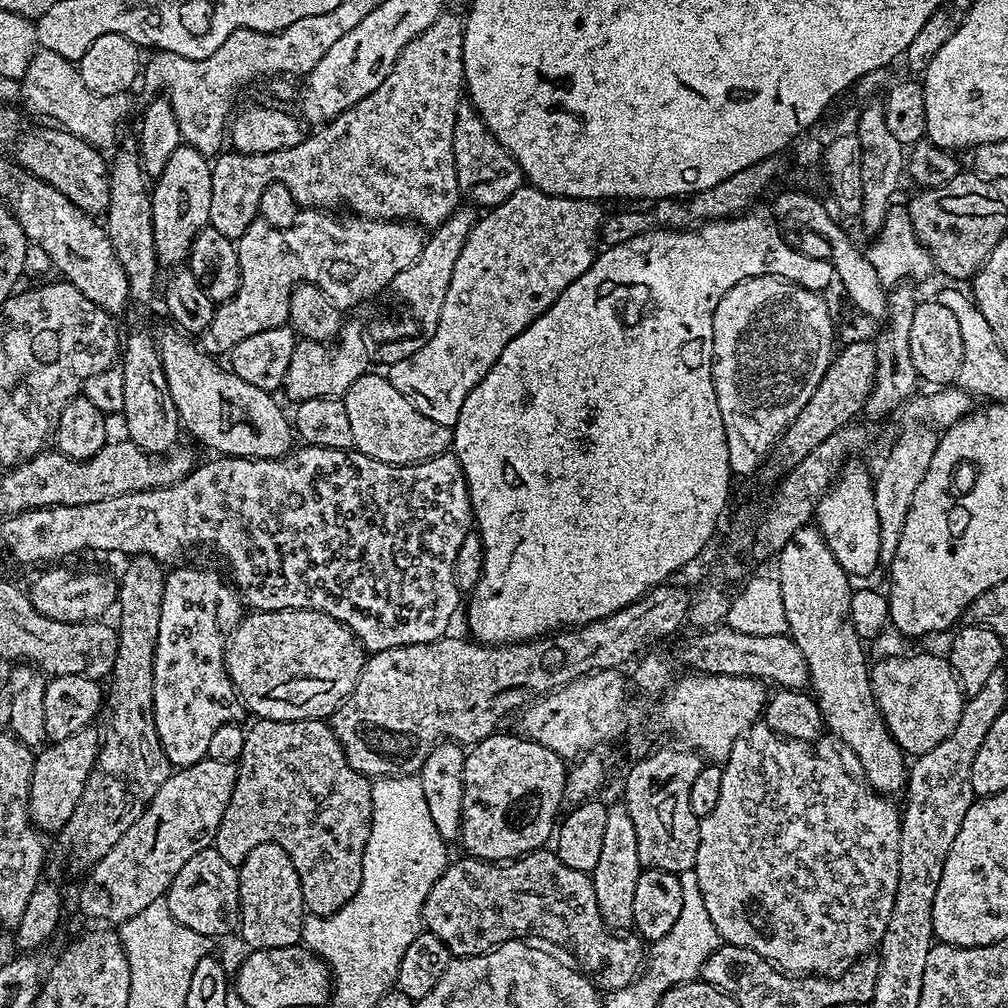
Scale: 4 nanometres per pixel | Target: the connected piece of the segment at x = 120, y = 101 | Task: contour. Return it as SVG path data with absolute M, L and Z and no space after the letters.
M37 51L30 66L24 71L23 84L25 102L38 115L45 116L48 119L45 121L66 126L67 131L101 150L108 150L115 142L116 127L128 116L127 95L99 96L86 90L86 82L82 82L79 67L73 61L62 58L60 52Z

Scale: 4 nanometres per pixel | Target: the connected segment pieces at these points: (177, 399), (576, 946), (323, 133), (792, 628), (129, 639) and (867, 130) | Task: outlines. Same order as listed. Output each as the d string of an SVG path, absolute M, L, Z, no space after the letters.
M169 326L161 336L155 337L156 349L162 358L162 370L166 374L166 386L170 390L170 398L174 398L174 406L180 415L183 431L188 432L196 440L201 440L208 448L213 448L213 453L221 457L241 456L244 460L277 460L293 451L294 428L284 417L280 404L273 393L259 389L244 382L238 374L229 370L222 363L215 364L204 352L199 352L193 342L184 332Z
M537 850L521 856L519 860L507 862L463 859L453 859L438 878L438 882L430 886L430 894L426 894L426 902L420 915L423 927L440 938L453 957L481 956L484 952L491 952L499 944L535 938L548 946L557 944L560 948L569 948L576 955L575 963L579 970L587 974L597 989L605 993L637 980L645 966L645 941L636 934L617 934L604 925L602 916L598 914L598 902L594 898L594 886L589 873L570 870L570 866L558 859L552 850Z
M441 14L430 27L422 30L422 34L415 36L404 47L402 54L398 54L398 62L394 62L386 82L382 82L382 86L378 86L378 90L366 94L366 98L362 98L354 106L350 106L350 110L346 110L341 116L335 116L333 120L328 121L317 131L320 132L317 136L312 136L312 134L305 135L304 140L298 142L298 146L287 148L281 152L271 152L265 156L242 156L237 155L232 150L221 151L211 161L212 181L210 182L210 218L208 219L211 228L218 230L219 234L224 234L226 238L230 238L233 242L239 240L240 236L246 234L249 226L259 217L262 190L266 190L266 186L270 186L274 182L282 182L282 186L286 186L290 190L290 194L294 194L294 198L300 203L301 209L347 210L351 215L362 216L365 220L415 222L425 230L437 228L442 222L446 222L446 218L450 218L453 207L459 205L462 200L458 178L456 177L456 159L454 158L454 118L456 117L458 106L462 103L462 93L465 91L464 63L462 62L464 21L460 16L448 15Z
M815 526L799 528L780 551L778 563L787 635L806 658L810 688L824 715L825 729L832 731L856 755L868 787L881 794L893 794L899 788L901 791L906 784L906 756L889 734L885 717L876 707L866 648L848 617L854 591L853 585L848 585L848 573L838 566L838 558L830 554L830 546Z
M139 555L131 557L127 561L128 569L121 576L118 576L118 612L120 608L120 624L118 623L118 654L116 661L112 667L112 675L110 683L112 689L106 692L106 714L108 717L104 720L104 728L102 727L102 735L100 738L100 752L96 755L94 766L90 770L90 778L86 778L86 786L82 790L82 798L78 798L78 806L74 806L74 814L70 814L70 818L66 822L66 826L61 828L58 833L60 841L56 844L56 852L60 856L68 856L68 868L72 872L87 873L88 869L93 868L102 858L106 858L106 854L110 854L110 846L114 846L114 842L118 842L118 838L122 838L122 834L126 834L126 830L130 830L130 826L134 826L136 819L144 813L144 807L152 801L154 794L158 794L158 790L162 786L162 782L166 782L166 778L172 775L174 769L168 763L166 754L160 745L158 732L154 726L154 712L152 710L152 695L154 694L154 650L158 642L158 618L162 614L162 594L164 593L164 578L166 575L165 565L161 564L154 556Z
M876 102L862 109L854 122L854 142L859 150L858 162L854 166L859 175L861 190L860 220L863 230L873 236L881 228L885 215L891 207L891 198L904 172L906 156L904 146L893 137L886 127L883 103Z

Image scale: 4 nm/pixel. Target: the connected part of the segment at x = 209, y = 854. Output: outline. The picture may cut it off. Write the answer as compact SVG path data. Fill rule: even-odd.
M215 847L194 854L194 858L174 874L166 899L172 917L203 936L215 938L228 936L231 932L233 935L240 927L240 874L237 865L226 862Z

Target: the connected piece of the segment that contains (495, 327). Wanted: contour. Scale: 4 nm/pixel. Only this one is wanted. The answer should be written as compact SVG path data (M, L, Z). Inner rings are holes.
M521 186L513 196L506 198L506 202L502 202L497 208L485 211L477 219L476 225L472 227L466 238L466 246L462 246L462 254L458 254L458 262L454 262L454 274L450 278L450 290L446 290L446 302L442 302L442 318L438 318L438 330L434 330L434 334L427 337L423 346L414 354L410 354L410 358L402 358L402 362L391 365L386 372L394 390L398 390L398 394L402 394L402 398L406 398L406 402L410 402L410 406L414 406L414 410L426 414L426 418L434 418L434 422L438 422L447 428L456 425L458 414L462 410L462 402L466 402L470 390L474 390L474 386L478 386L478 382L482 382L482 378L486 378L488 371L498 362L502 350L506 350L506 346L510 346L513 338L522 334L522 330L526 330L526 326L530 326L539 316L542 316L544 311L574 281L582 278L582 274L586 274L586 270L590 270L590 266L596 261L598 241L601 239L601 225L606 217L605 210L600 209L598 205L599 203L596 200L551 196L537 188Z

